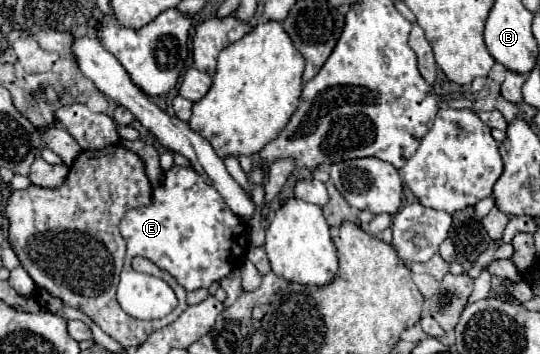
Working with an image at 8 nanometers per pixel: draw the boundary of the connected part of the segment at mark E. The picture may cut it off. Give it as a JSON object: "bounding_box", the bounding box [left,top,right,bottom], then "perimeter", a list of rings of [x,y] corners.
{"bounding_box":[121,166,249,292],"perimeter":[[[181,166],[165,172],[163,182],[153,188],[151,206],[133,208],[125,214],[121,234],[127,240],[125,260],[131,262],[135,256],[149,258],[161,270],[173,274],[187,292],[209,288],[233,270],[231,248],[235,238],[237,242],[241,240],[239,260],[243,258],[243,246],[249,246],[247,226],[225,206],[217,190],[209,188],[193,168]]]}

